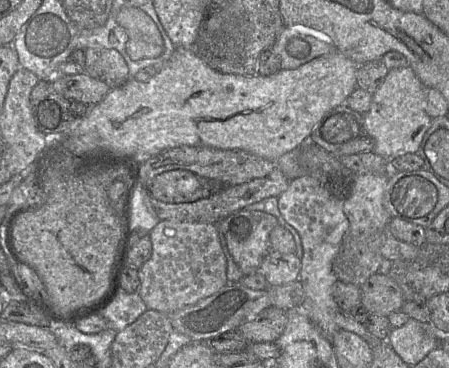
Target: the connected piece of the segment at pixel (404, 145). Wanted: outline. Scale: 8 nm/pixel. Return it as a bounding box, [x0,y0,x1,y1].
[364,66,432,160]

